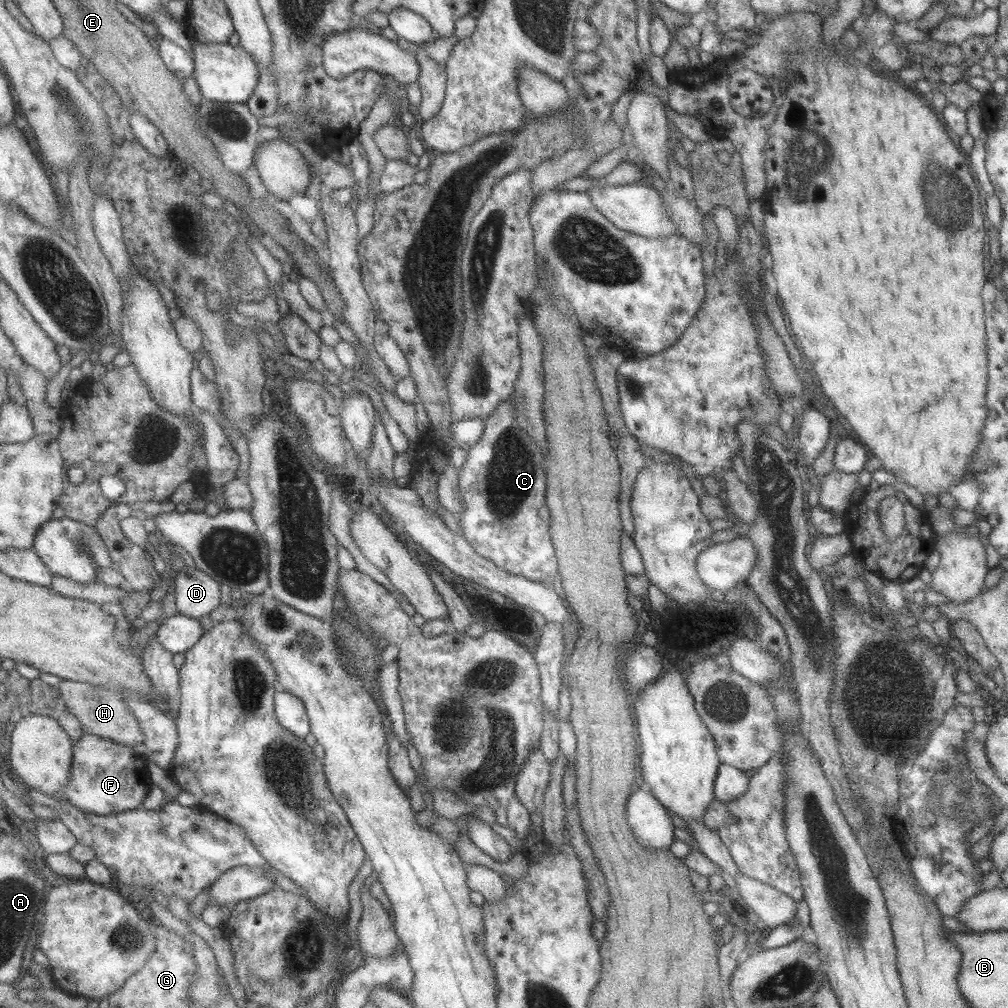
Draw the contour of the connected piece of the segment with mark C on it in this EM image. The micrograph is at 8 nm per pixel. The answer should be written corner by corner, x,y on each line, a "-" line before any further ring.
511,398
496,408
486,422
483,436
469,448
467,464
460,470
460,491
466,502
463,515
458,517
463,535
477,552
517,576
543,582
547,574
559,573
559,561
552,541
550,523
543,522
543,518
539,516
539,510
548,505
546,457
538,442
518,425
516,406

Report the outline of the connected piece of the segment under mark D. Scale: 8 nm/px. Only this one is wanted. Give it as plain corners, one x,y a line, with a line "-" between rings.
185,567
175,578
177,612
191,618
203,618
221,604
220,581
199,567

